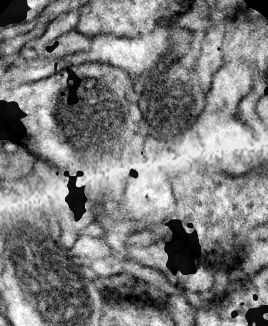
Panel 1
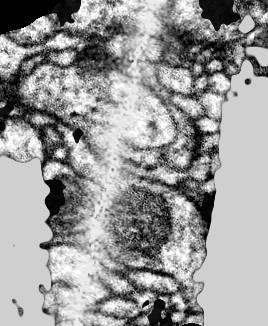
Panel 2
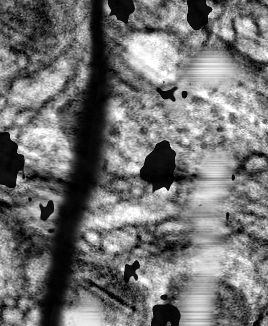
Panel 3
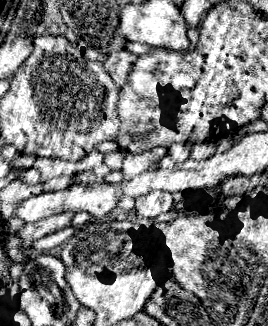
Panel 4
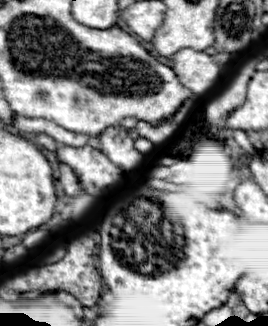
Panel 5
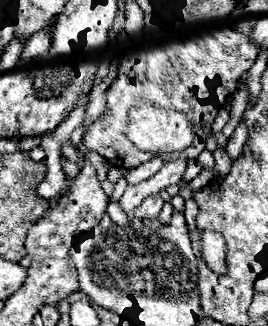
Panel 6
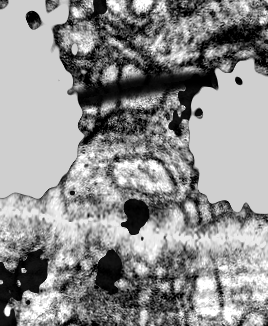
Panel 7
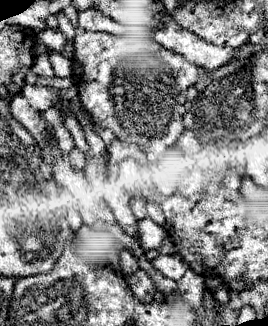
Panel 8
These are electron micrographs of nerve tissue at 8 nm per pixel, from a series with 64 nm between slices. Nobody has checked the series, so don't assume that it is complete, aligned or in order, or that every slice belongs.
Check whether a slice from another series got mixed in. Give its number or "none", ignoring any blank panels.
5

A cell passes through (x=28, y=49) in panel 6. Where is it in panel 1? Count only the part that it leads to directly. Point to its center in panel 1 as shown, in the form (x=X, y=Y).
(x=65, y=45)

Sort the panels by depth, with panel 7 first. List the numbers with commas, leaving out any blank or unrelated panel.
7, 6, 2, 1, 8, 3, 4

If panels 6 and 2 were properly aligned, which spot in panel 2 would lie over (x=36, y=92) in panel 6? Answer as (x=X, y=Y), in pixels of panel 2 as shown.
(x=165, y=237)

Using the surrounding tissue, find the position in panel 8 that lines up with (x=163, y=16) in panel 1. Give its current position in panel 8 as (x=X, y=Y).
(x=257, y=34)

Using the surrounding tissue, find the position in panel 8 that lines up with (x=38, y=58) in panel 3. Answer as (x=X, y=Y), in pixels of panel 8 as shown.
(x=186, y=16)

